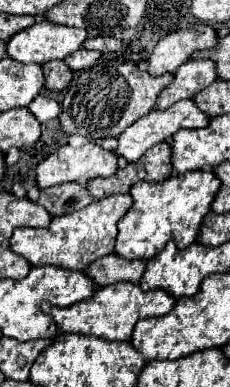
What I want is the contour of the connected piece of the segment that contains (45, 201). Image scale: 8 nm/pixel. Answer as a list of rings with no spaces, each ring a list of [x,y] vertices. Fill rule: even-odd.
[[[73,181],[73,183],[61,183],[43,189],[37,203],[55,217],[55,215],[67,215],[71,211],[87,207],[89,203],[93,203],[93,197],[89,195],[85,185]]]

